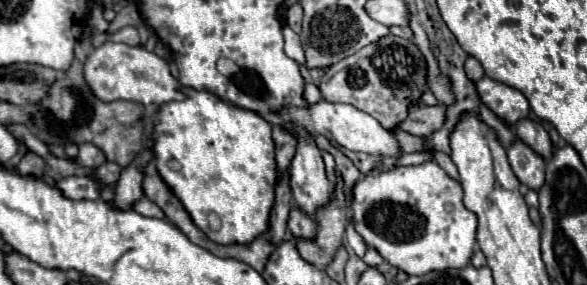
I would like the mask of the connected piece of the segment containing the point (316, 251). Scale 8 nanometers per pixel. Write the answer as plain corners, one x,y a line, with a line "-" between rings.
338,174
338,186
334,200
316,212
314,222
318,226
318,236
314,240
300,240
296,248
304,260
314,266
328,266
334,258
334,252
344,244
344,228
348,206
342,194
342,178

